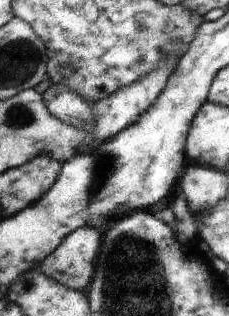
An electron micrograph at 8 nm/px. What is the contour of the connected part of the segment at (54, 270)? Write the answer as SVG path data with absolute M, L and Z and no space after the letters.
M77 228L41 262L42 272L72 290L84 290L92 278L92 264L100 250L100 234L94 228Z

